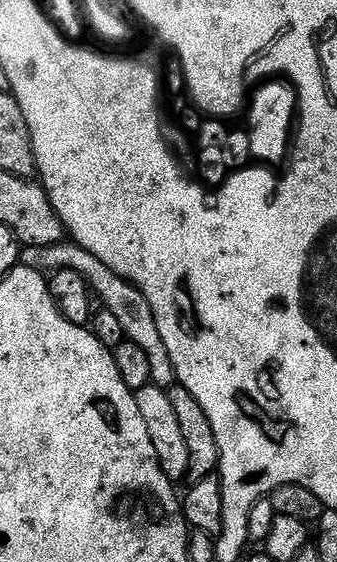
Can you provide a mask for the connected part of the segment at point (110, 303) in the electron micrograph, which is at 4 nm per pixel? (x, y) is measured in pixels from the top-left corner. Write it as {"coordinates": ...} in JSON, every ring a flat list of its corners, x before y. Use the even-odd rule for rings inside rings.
{"coordinates":[[63,241,56,245,44,245,43,247,23,246,20,251,20,263,21,266,43,273,53,273,60,269,72,269,72,273,80,273,80,277,84,277,90,290,100,295,105,310,116,313,126,338,140,345,140,349,144,349,144,353,148,356,148,365,152,365,153,386,163,389,175,386,172,357,168,357,168,348,165,347,160,337,160,329,156,329,156,317,152,317,152,305,148,305,140,289,133,287,124,277,112,273,112,269,108,269,108,265,100,261,100,257,88,253,88,249,84,249,79,243]]}

